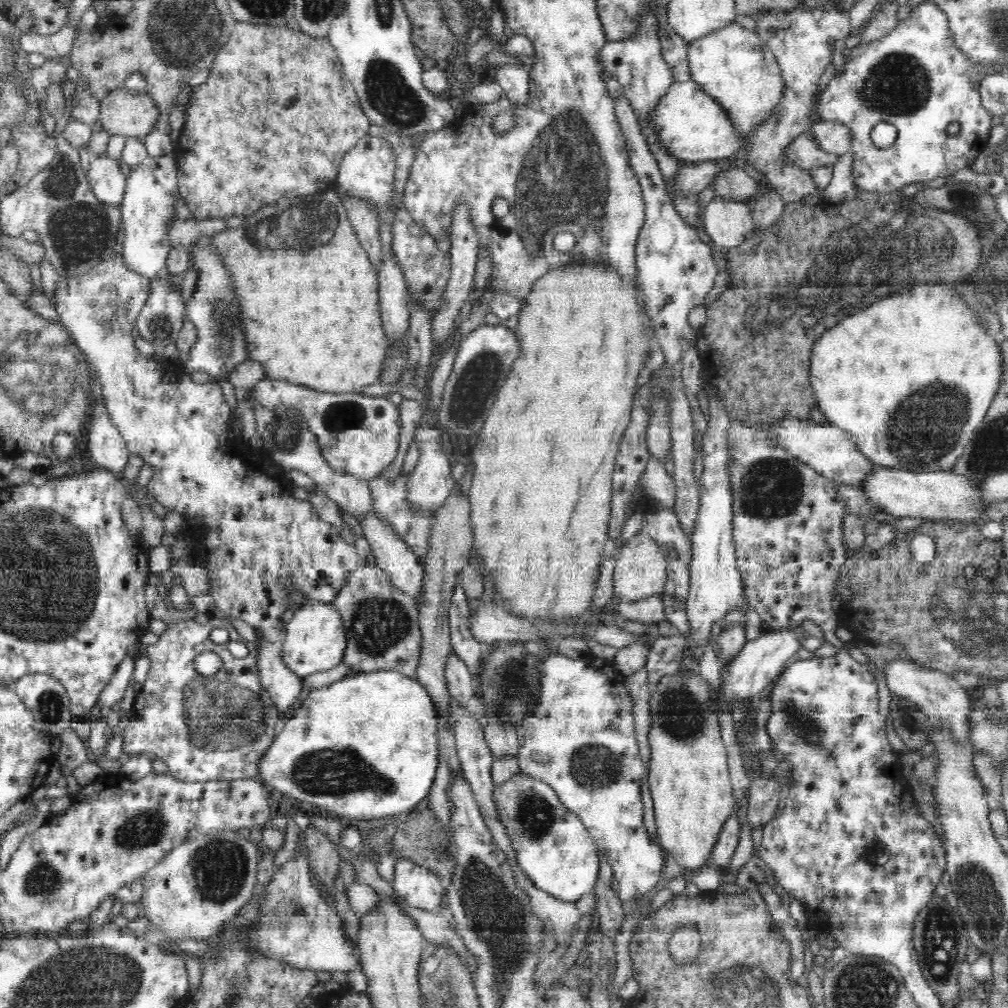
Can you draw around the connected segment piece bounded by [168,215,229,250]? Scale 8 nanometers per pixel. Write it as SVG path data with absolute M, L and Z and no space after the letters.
M176 215L170 222L170 248L186 247L190 250L201 236L213 236L224 230L228 230L225 219L199 220L194 216L187 220L179 219Z

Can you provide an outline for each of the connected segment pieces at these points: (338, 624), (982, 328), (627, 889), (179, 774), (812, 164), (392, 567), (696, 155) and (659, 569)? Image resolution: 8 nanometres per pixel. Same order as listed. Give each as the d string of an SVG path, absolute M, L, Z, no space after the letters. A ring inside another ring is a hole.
M306 600L297 610L290 622L285 624L286 638L280 647L285 665L299 677L330 670L342 663L348 642L348 631L342 622L341 611L329 602Z
M915 283L898 294L880 299L864 310L843 318L832 328L821 331L820 337L814 343L810 358L810 383L815 398L818 399L818 408L828 418L830 425L850 434L857 449L879 466L914 472L952 469L958 458L962 456L966 444L972 440L973 434L985 420L989 406L1001 385L1004 370L1001 345L998 345L998 341L986 332L988 332L988 323L984 321L982 315L978 315L972 307L968 307L962 293L956 291L956 288L946 283Z
M554 652L550 653L545 661L541 664L541 678L539 679L539 690L536 693L534 700L531 702L531 706L528 707L527 714L523 716L517 722L517 737L519 740L519 752L517 757L520 759L519 772L525 772L527 775L533 775L534 778L542 779L546 784L550 785L558 795L560 802L570 810L570 812L577 814L586 829L589 830L590 837L594 839L597 851L602 852L603 856L607 858L607 862L613 871L613 881L615 887L618 890L618 899L623 905L629 903L639 902L648 892L652 890L658 882L662 880L662 870L666 866L666 855L667 852L652 842L652 839L648 837L646 833L646 827L643 823L643 804L641 795L641 780L645 773L646 766L643 763L642 757L640 756L640 749L636 738L635 724L634 724L634 711L632 697L628 691L624 692L624 688L620 686L618 690L622 692L614 692L616 688L616 676L612 666L604 666L604 668L594 668L590 666L590 660L586 658L566 658L562 654Z
M211 615L207 624L200 625L196 620L186 619L176 624L168 624L160 639L153 646L147 646L145 654L150 658L148 677L142 683L138 697L135 697L131 717L123 730L122 754L128 757L135 754L154 754L162 760L174 777L186 781L236 781L255 778L258 774L262 754L270 748L276 736L279 712L261 685L260 648L246 642L228 619ZM214 628L225 628L230 640L216 644L210 640ZM230 642L244 642L249 648L246 657L236 658L228 651ZM214 652L222 658L222 670L212 676L201 676L194 666L197 654Z
M802 133L788 148L788 161L796 164L808 172L811 168L833 165L839 156L827 154L824 149L818 147L818 143L812 139L812 133Z
M372 510L365 514L360 526L363 530L363 536L370 543L370 552L375 556L379 568L390 574L390 581L394 583L394 586L419 600L423 585L423 565L418 563L418 557L412 552L412 549L408 547L402 537L398 536L398 533L394 532L394 529L390 529L388 523L376 517Z
M692 79L674 82L669 86L656 104L650 121L654 123L654 131L660 137L660 145L671 156L689 163L727 159L735 156L743 145L740 130L734 125L729 111Z
M637 532L618 550L613 571L613 592L620 601L636 602L660 595L667 579L666 551L642 532Z

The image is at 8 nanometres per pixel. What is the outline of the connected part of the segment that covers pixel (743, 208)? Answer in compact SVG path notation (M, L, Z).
M713 197L702 215L706 234L723 250L742 244L756 229L753 213L743 201Z

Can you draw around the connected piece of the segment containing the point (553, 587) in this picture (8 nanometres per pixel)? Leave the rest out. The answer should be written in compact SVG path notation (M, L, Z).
M586 260L586 262L578 262L578 264L560 264L558 267L552 267L543 274L541 277L535 279L534 284L531 286L530 294L522 300L523 306L519 311L518 325L515 330L515 336L518 339L519 344L519 356L515 359L513 366L511 367L510 374L507 375L506 381L502 384L502 388L498 392L496 402L492 405L492 408L487 414L486 422L482 431L478 434L478 439L475 447L473 448L469 460L472 463L472 484L470 484L469 500L471 505L471 520L470 526L472 526L473 534L473 546L472 551L478 555L478 561L482 561L484 569L490 572L492 576L493 586L499 589L500 594L504 595L504 598L509 601L510 609L506 611L516 615L518 617L524 617L524 619L540 619L545 621L557 621L564 617L581 617L582 615L588 615L590 611L590 604L592 602L592 595L596 588L596 582L600 574L600 567L603 558L605 557L606 550L610 547L610 539L607 533L608 521L610 520L610 503L612 502L612 473L615 465L615 456L619 451L619 444L621 443L623 433L626 431L628 424L631 420L631 412L633 409L633 401L636 400L638 389L636 387L636 381L640 376L640 370L645 367L645 362L649 358L650 348L656 345L657 337L656 331L652 331L649 321L648 307L645 306L645 298L642 297L641 283L638 282L636 276L632 276L630 279L626 279L624 275L616 269L616 267L610 266L608 263L598 262L596 260Z

